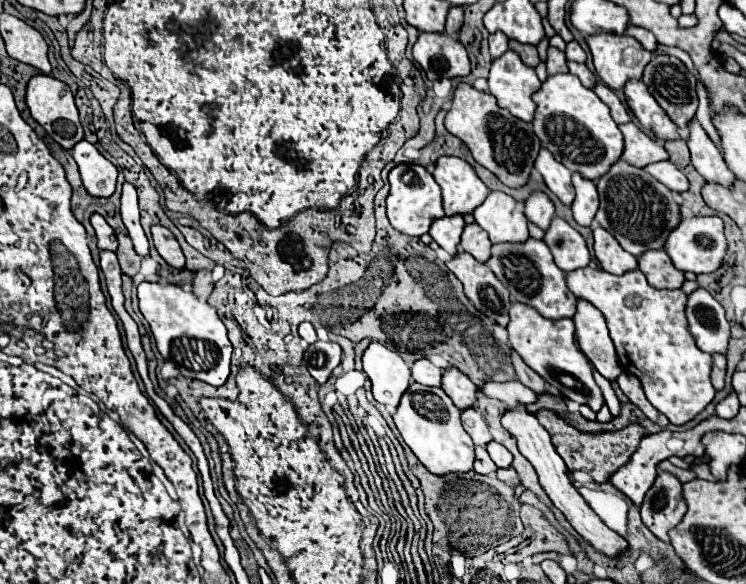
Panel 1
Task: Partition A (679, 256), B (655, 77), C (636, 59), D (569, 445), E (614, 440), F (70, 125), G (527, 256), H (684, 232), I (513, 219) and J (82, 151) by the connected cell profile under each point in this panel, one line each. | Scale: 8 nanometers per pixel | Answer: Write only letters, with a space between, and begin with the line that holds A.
A H
B
C
D E
F
G
I
J

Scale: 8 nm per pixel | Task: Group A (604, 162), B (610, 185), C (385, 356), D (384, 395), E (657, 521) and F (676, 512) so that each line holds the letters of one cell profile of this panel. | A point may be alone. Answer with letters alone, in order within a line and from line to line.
A
B
C D
E F

